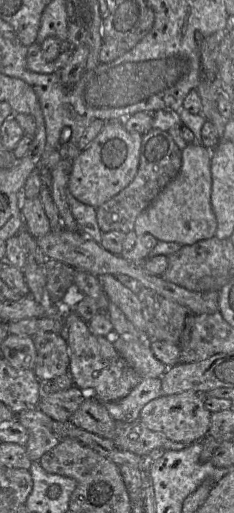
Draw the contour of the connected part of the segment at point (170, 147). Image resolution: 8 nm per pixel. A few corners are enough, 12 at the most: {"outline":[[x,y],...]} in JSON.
{"outline":[[168,131],[142,135],[133,181],[96,208],[103,233],[133,231],[137,217],[179,174]]}

